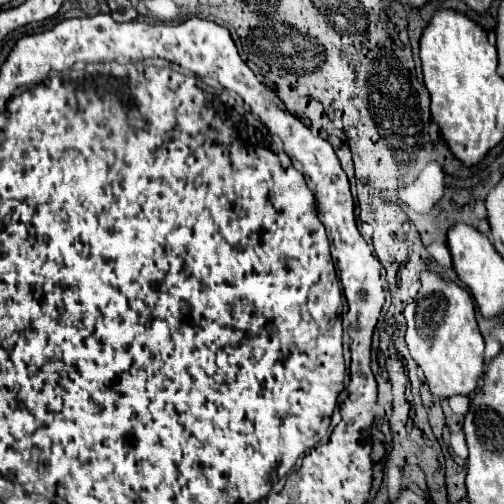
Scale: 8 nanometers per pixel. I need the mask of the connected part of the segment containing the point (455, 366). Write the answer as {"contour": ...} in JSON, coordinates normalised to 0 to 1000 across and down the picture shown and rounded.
{"contour":[[[853,536],[837,540],[833,563],[829,587],[802,615],[813,702],[837,730],[853,778],[865,790],[893,790],[905,782],[929,786],[944,774],[944,758],[960,726],[960,671],[944,643],[937,587],[905,560],[881,556],[873,544]]]}

